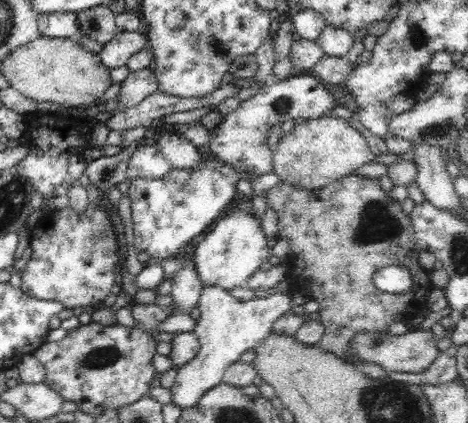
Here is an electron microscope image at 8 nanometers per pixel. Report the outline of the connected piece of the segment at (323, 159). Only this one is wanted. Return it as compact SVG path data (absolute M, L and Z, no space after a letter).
M326 116L308 119L296 124L294 129L282 134L278 147L273 150L273 173L281 183L301 186L302 189L317 191L345 176L350 176L359 167L376 159L366 138L358 129L348 125L344 119Z

